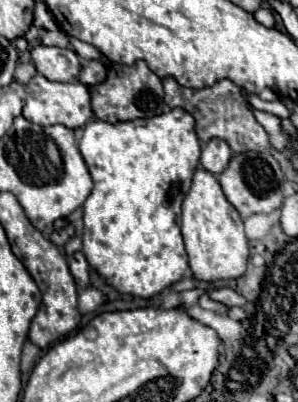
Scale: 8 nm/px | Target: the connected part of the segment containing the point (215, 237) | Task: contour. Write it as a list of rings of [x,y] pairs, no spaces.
[[[205,168],[195,170],[191,190],[183,200],[181,234],[185,240],[189,266],[197,280],[215,282],[239,278],[245,274],[249,258],[249,240],[243,230],[243,220],[233,208],[233,204],[225,198],[219,180]]]

